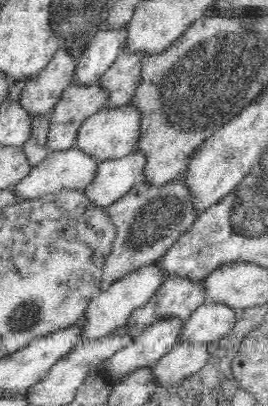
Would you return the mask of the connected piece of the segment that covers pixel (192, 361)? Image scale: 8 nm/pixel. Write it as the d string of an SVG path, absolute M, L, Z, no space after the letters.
M178 343L166 355L163 355L152 369L155 387L172 387L180 379L192 375L210 359L210 350L206 345L188 345Z

